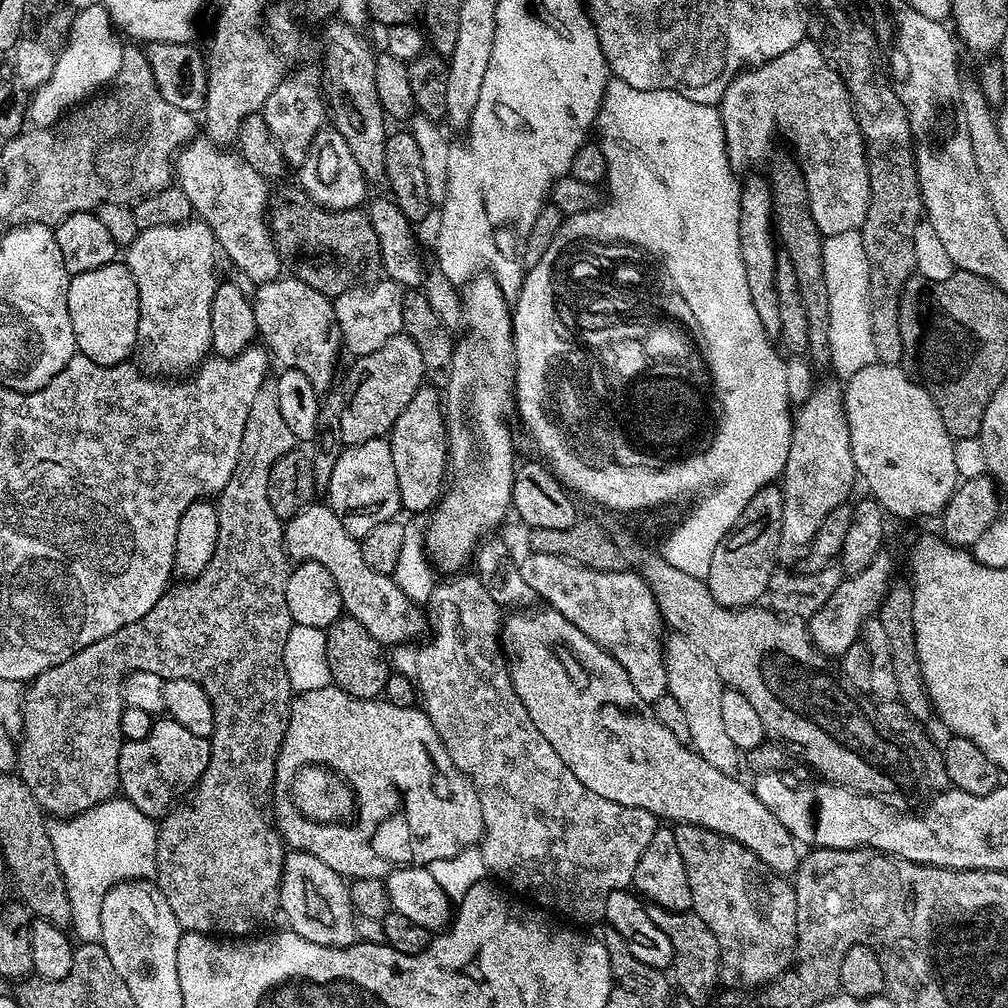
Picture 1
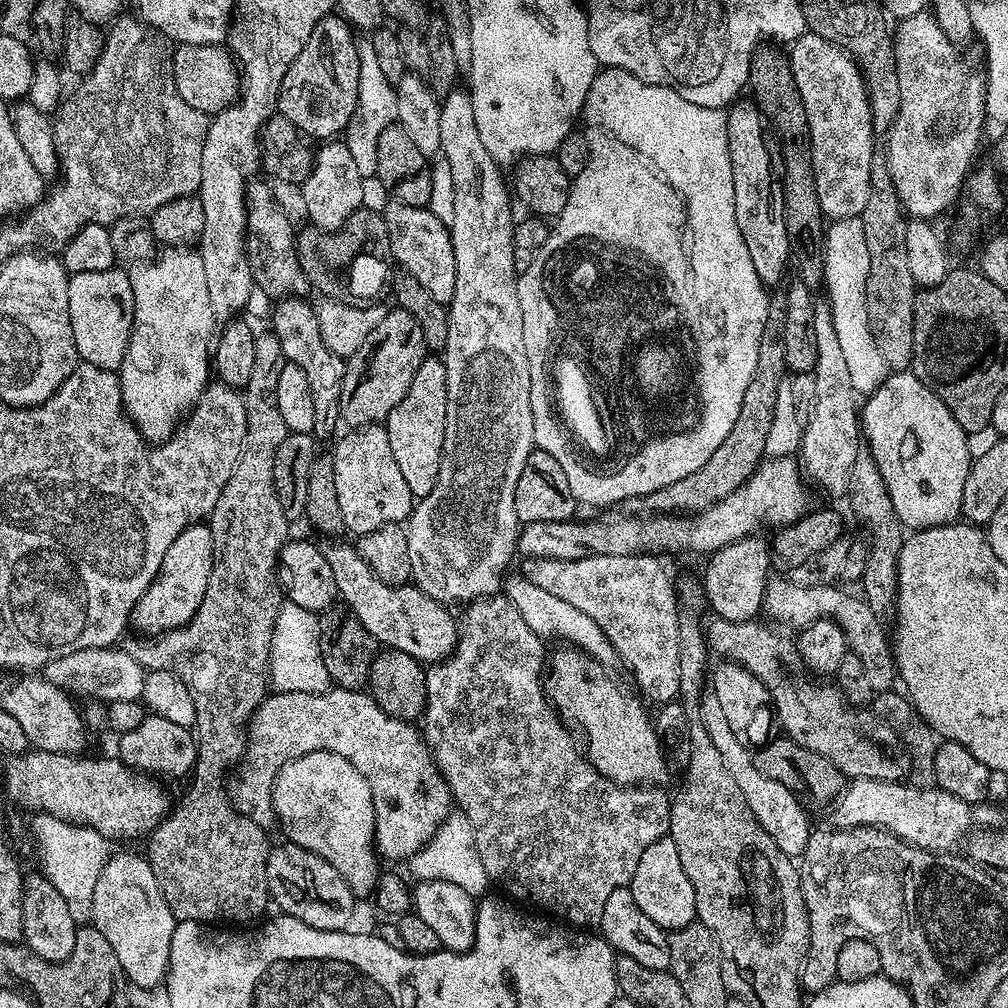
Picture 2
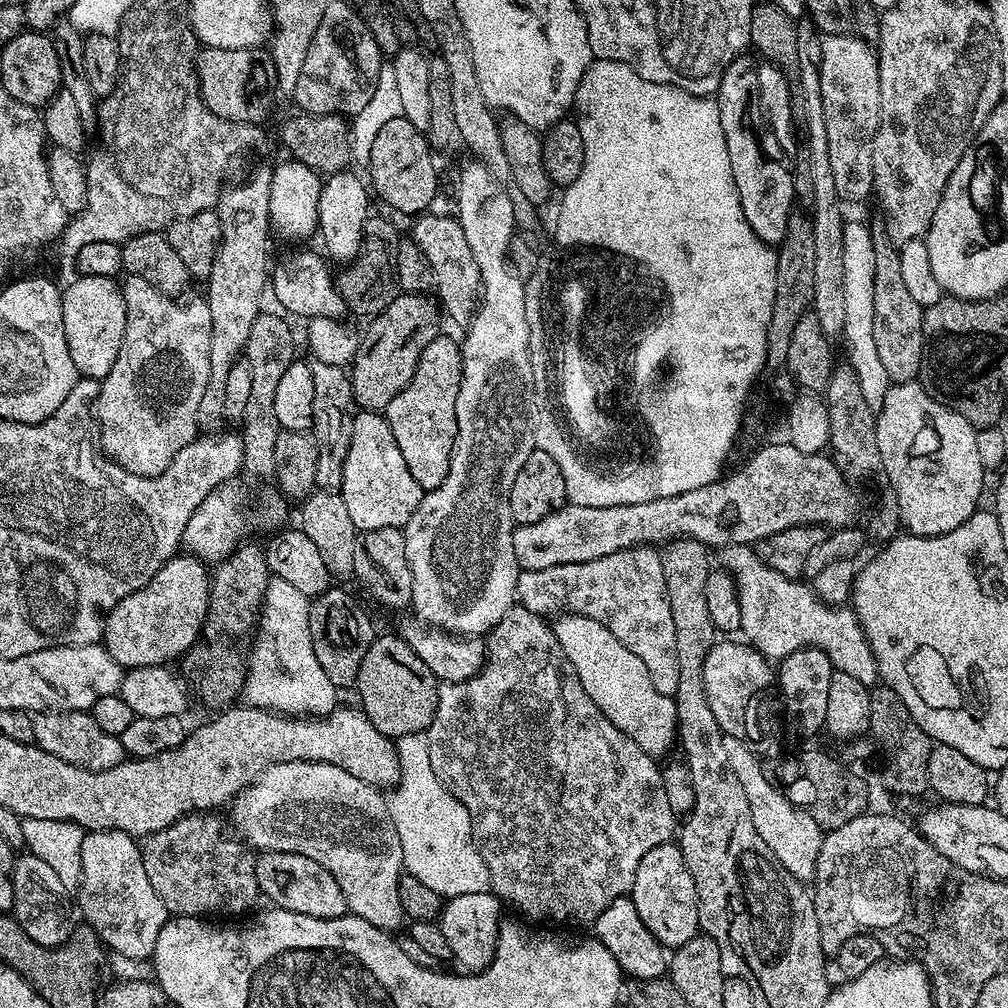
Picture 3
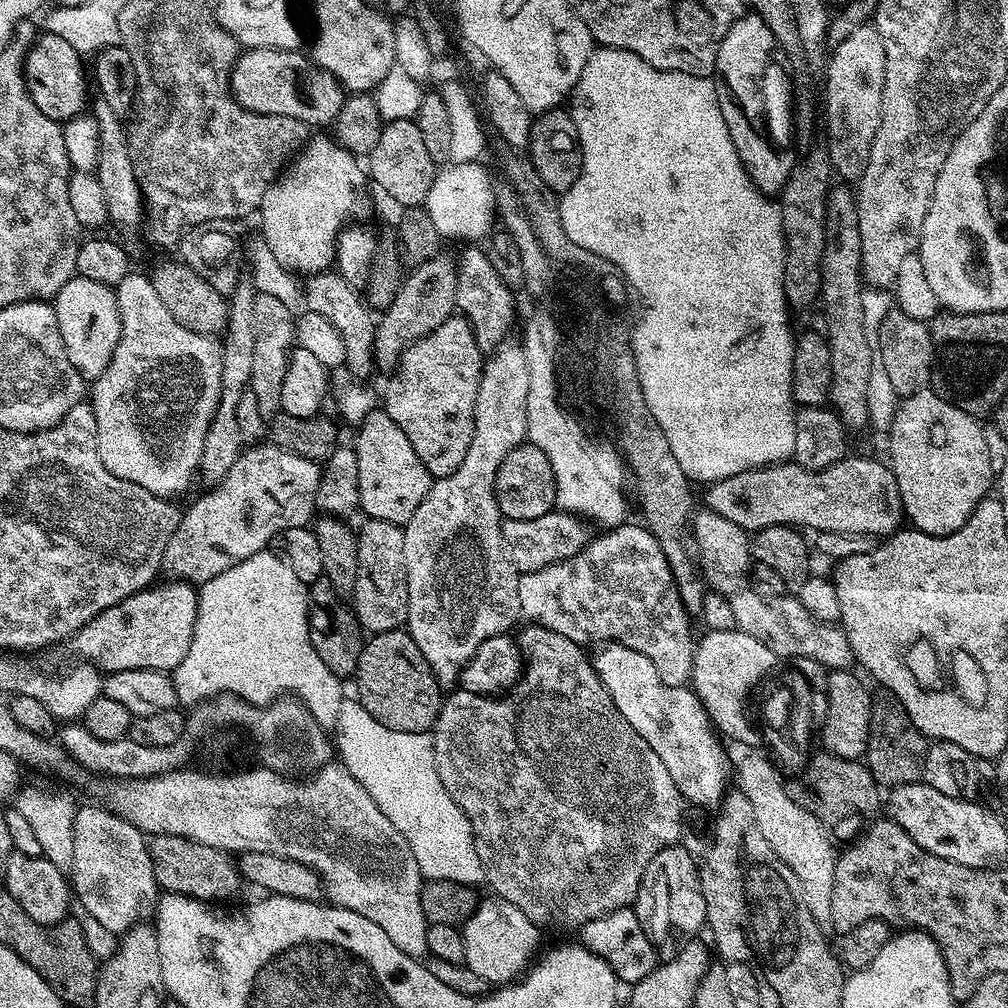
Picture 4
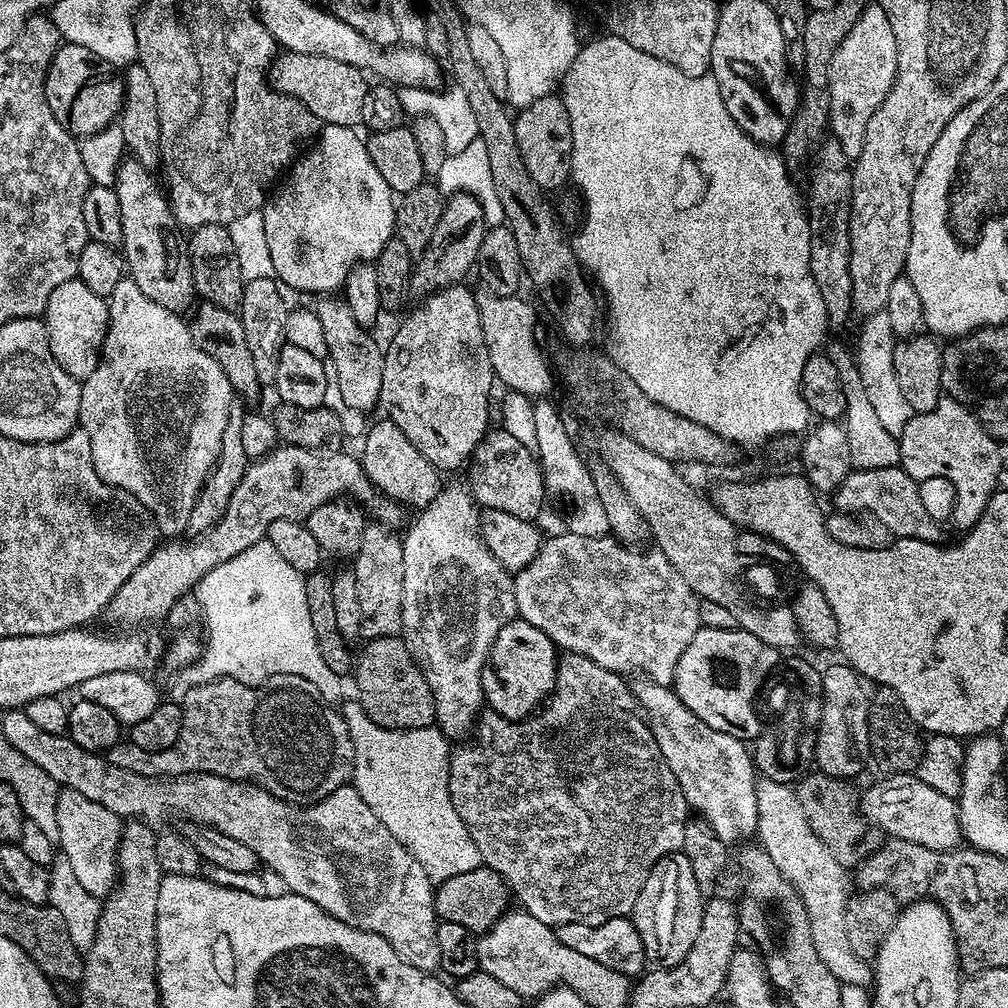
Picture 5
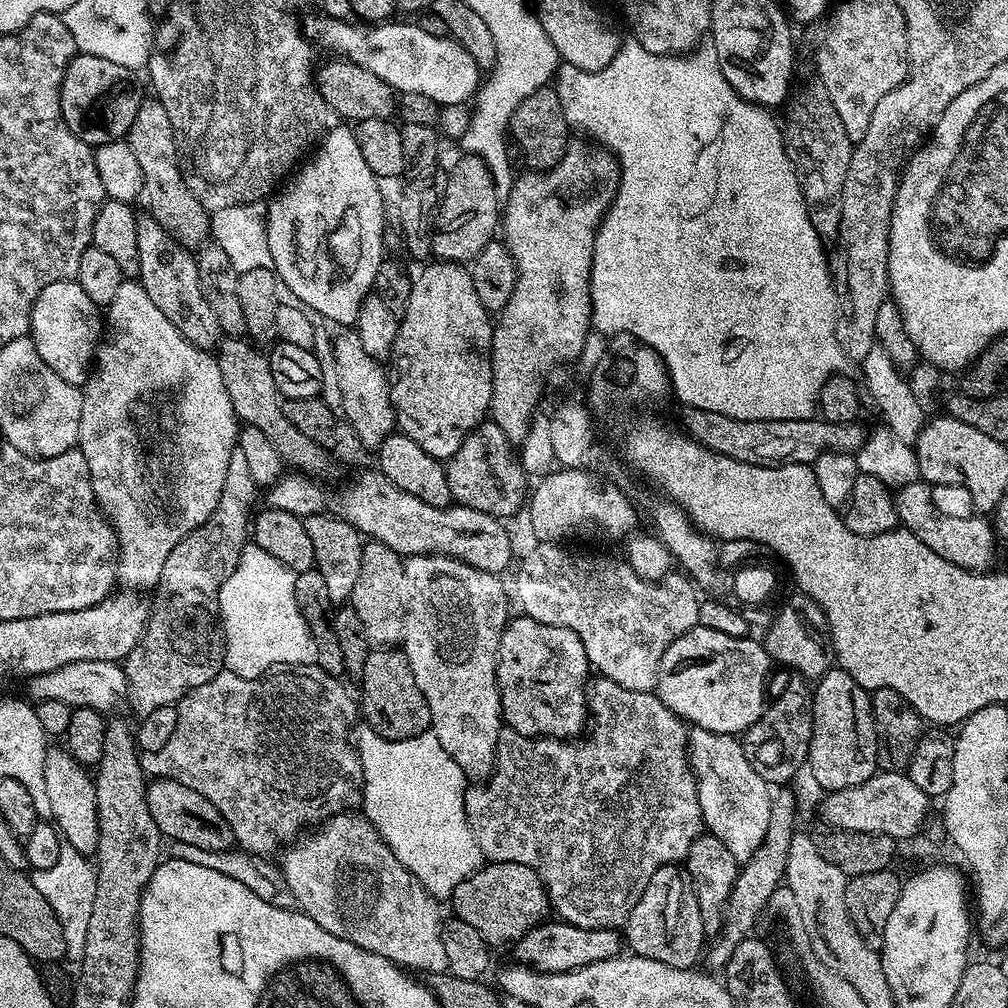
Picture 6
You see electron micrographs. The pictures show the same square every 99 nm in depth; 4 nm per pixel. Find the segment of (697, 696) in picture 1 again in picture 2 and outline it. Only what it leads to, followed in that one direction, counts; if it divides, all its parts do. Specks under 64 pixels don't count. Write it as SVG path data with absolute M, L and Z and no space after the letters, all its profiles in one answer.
M711 690L705 691L698 703L702 726L706 726L710 742L714 742L726 770L730 770L730 775L734 778L746 806L752 811L753 818L760 823L762 830L766 830L766 834L772 836L773 842L778 846L778 850L782 850L782 854L793 858L803 857L808 835L814 828L813 825L808 825L808 818L800 806L802 802L797 793L788 784L774 782L774 778L766 778L760 771L754 770L754 758L750 748L747 748L749 745L740 740L738 734L734 734L734 730L730 730L722 706Z

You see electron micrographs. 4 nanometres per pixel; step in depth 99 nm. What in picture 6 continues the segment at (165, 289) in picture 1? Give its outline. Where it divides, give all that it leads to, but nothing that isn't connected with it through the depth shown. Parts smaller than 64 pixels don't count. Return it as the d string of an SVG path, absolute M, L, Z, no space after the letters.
M126 278L120 283L118 294L114 294L114 302L106 305L106 331L103 333L102 343L96 349L94 367L82 391L84 397L82 398L82 418L78 422L78 447L80 453L86 458L86 466L90 466L94 494L100 492L100 432L104 432L104 428L112 428L112 436L108 436L108 448L104 448L104 504L108 504L108 511L104 515L111 518L114 514L119 514L120 529L117 532L124 532L126 538L132 536L132 542L123 544L118 549L118 580L121 585L142 590L145 589L144 578L152 572L156 572L159 576L162 574L162 566L166 562L168 553L164 552L164 544L160 544L160 560L156 560L156 544L134 544L136 536L140 536L140 540L152 540L152 536L148 536L148 524L156 528L156 516L164 520L166 514L168 515L168 536L172 536L172 516L175 514L176 540L168 540L169 552L174 550L174 546L178 546L178 542L182 542L182 538L186 538L186 534L202 526L202 522L206 522L206 518L214 514L214 506L218 506L218 498L222 498L222 482L226 482L226 466L230 466L230 454L238 448L236 411L230 402L230 394L226 394L226 382L222 382L222 370L218 370L215 355L211 351L186 342L186 338L182 338L182 334L174 330L174 322L170 322L170 318L166 318L166 314L162 314L162 310L158 310L154 302L150 302L150 294L146 294L146 290L140 283L132 278Z

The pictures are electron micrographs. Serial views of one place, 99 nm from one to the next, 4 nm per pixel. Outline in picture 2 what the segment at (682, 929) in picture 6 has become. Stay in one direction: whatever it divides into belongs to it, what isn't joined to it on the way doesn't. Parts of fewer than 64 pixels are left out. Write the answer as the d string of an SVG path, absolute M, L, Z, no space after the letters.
M663 836L658 838L658 842L646 846L646 851L638 862L638 870L634 870L630 887L634 902L638 902L638 907L646 913L646 918L650 918L650 922L665 932L676 932L696 920L694 886L690 886L690 878L686 878L686 870L682 870L678 846L674 846L671 836Z

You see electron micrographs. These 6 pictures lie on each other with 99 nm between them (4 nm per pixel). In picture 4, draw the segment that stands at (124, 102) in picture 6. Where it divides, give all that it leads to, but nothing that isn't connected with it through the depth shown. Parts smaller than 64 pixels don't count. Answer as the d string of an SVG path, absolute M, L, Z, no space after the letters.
M45 31L43 34L37 35L35 42L32 43L32 48L29 50L27 58L24 59L24 81L30 98L34 98L34 106L38 106L38 110L42 110L42 114L46 114L46 118L57 122L73 120L75 116L81 115L87 109L84 107L88 104L90 76L87 71L84 73L84 64L80 60L83 60L82 54L78 50L74 50L74 46L70 46L70 42L66 42L66 38L53 32Z

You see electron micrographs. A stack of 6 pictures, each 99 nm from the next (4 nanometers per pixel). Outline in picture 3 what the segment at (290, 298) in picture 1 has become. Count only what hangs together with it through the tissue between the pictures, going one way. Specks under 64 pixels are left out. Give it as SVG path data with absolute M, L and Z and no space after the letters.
M313 359L310 362L314 383L314 405L311 431L318 442L318 463L315 471L317 489L334 490L342 480L346 451L349 450L353 433L353 418L356 413L356 403L353 398L352 381L349 373L329 363Z

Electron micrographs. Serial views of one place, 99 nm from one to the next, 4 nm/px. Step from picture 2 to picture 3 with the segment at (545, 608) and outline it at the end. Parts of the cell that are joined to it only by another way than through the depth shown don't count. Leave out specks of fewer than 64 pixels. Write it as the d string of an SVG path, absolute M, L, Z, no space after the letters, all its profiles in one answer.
M560 614L551 625L552 632L558 638L566 658L574 666L586 694L594 698L596 705L606 714L618 730L622 730L642 750L646 750L653 758L667 757L672 746L677 743L676 701L666 694L658 694L654 690L654 682L650 678L650 670L646 670L646 662L634 654L634 650L626 650L602 622L594 622L594 618Z

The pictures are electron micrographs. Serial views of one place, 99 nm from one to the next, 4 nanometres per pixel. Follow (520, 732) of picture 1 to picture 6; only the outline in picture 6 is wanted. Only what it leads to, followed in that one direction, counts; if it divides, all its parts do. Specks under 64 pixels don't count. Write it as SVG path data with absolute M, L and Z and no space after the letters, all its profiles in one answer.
M597 675L595 679L589 683L586 689L586 703L588 705L588 714L590 717L590 727L587 729L586 735L583 738L573 738L571 740L554 740L551 736L523 736L514 731L514 729L505 727L501 731L498 738L498 746L496 747L496 761L492 767L492 775L483 782L476 782L465 791L464 794L464 809L466 810L466 818L470 830L474 834L474 842L478 842L480 847L481 857L485 861L491 862L518 862L522 866L530 866L530 870L534 870L542 878L544 889L548 892L548 903L553 913L557 912L559 919L565 924L573 924L574 926L582 926L583 928L615 928L623 929L628 922L628 916L634 910L634 906L638 902L638 898L642 898L642 890L646 890L646 886L650 882L650 878L662 866L667 864L680 864L685 859L687 852L690 850L691 844L695 839L701 836L704 828L704 819L700 813L700 803L696 797L696 777L692 774L692 769L688 763L688 733L685 721L680 717L675 716L672 711L658 699L655 691L639 692L638 690L626 690L626 686L618 686L618 682L614 682L610 678Z

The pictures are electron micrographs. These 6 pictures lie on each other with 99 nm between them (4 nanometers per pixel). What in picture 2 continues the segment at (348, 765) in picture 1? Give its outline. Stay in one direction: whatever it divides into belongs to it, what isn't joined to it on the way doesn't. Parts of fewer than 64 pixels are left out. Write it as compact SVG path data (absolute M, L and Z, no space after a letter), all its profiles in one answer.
M335 686L329 687L327 692L316 692L315 694L273 691L271 694L265 696L264 700L256 708L256 713L254 713L251 720L248 722L244 759L239 761L238 771L235 773L235 776L237 775L236 781L234 781L233 784L231 781L230 784L230 803L232 807L246 818L250 818L250 822L254 822L258 827L265 830L275 829L277 827L276 811L272 805L272 787L274 786L274 778L278 774L278 770L282 770L284 761L293 760L294 758L302 758L302 754L310 754L311 752L333 752L334 754L342 754L342 758L346 758L346 762L350 762L354 766L354 770L358 770L358 774L362 774L362 778L368 780L370 794L374 798L374 814L376 815L376 850L385 861L411 861L412 855L414 855L415 852L421 852L422 849L432 841L436 831L443 826L445 820L447 820L454 811L452 791L449 790L446 781L440 777L440 772L436 769L436 760L432 757L432 752L429 750L427 742L424 741L421 729L417 727L415 723L399 720L390 714L386 714L386 710L382 710L378 707L367 691L354 688L337 688Z

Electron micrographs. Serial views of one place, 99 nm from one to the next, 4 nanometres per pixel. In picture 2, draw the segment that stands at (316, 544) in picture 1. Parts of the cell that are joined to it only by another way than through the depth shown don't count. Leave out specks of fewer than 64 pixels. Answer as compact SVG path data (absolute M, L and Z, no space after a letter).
M338 542L325 543L323 550L326 562L329 564L331 572L334 573L334 586L339 599L343 601L349 612L355 614L358 622L362 622L362 626L366 626L366 630L374 637L377 645L383 646L385 649L402 650L402 654L410 654L410 658L420 661L424 666L435 666L441 660L446 660L451 656L452 651L456 649L458 620L455 615L452 617L448 613L451 611L445 605L427 596L421 588L417 588L411 582L398 586L390 586L386 582L382 582L382 578L374 575L370 566L366 566L366 562L362 562L362 558L356 553L356 549L351 543L334 543Z

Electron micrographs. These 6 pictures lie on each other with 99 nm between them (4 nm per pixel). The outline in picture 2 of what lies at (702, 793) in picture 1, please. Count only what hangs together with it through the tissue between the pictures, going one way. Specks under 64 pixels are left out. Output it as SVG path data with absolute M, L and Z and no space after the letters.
M571 646L557 648L560 649L550 656L546 695L561 717L572 719L584 731L588 743L586 759L596 773L621 786L667 785L670 760L656 736L653 717L643 708L645 705L639 699L636 701L593 656Z

